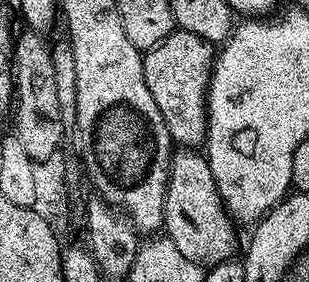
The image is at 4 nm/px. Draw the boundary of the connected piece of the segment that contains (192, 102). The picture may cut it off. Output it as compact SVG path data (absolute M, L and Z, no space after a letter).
M176 28L153 50L147 51L143 59L146 88L150 88L150 96L154 96L154 104L158 104L158 112L162 112L162 120L166 120L166 128L173 143L180 148L199 147L208 137L208 81L212 79L214 65L213 43L194 36L194 32Z

